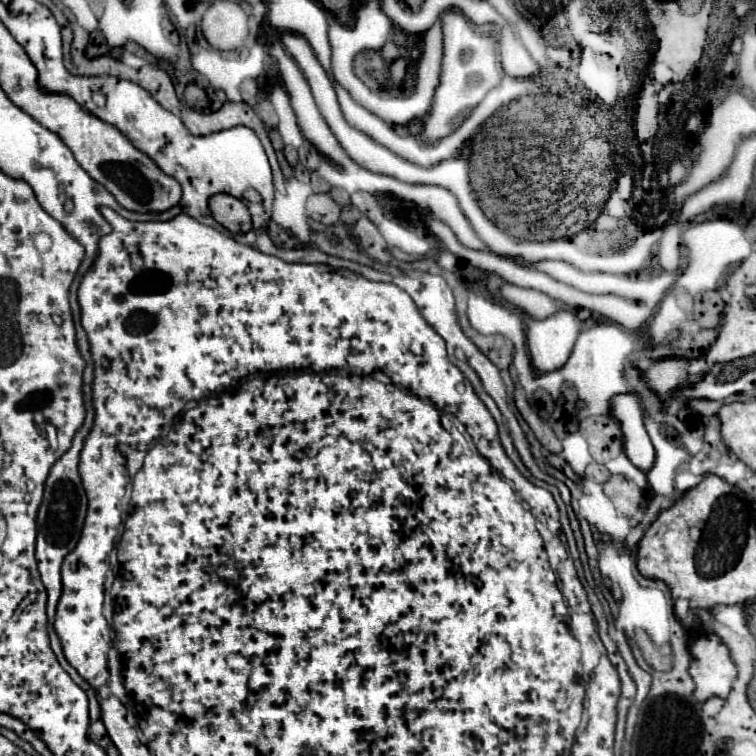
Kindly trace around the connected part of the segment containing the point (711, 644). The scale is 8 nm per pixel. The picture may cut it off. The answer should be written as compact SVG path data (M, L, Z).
M698 636L690 644L690 652L690 674L696 682L696 698L700 702L710 696L726 698L732 688L732 680L736 678L736 666L730 660L728 648L718 636Z

